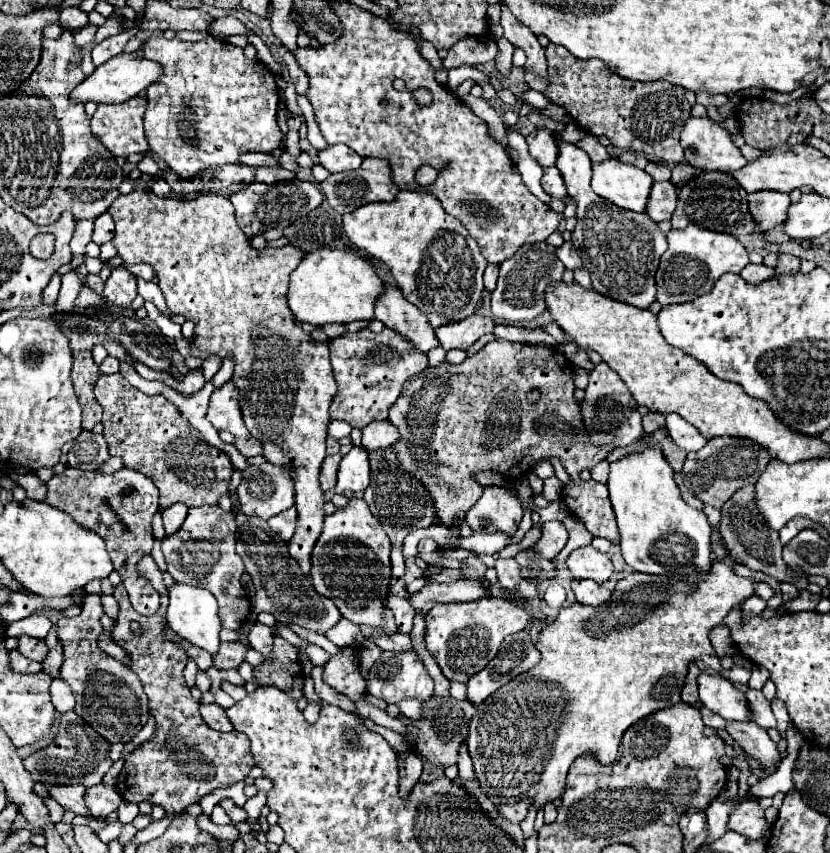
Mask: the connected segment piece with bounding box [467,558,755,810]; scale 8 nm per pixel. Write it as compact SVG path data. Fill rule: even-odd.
M727 558L725 562L715 562L711 566L711 572L695 582L695 584L689 584L685 580L679 580L679 578L673 578L673 576L651 576L651 574L631 574L623 580L617 582L617 588L613 592L613 598L611 602L605 602L603 606L599 608L591 608L591 606L585 606L585 604L571 604L569 608L561 608L557 618L553 620L551 626L543 628L541 634L539 634L539 640L535 642L535 648L541 652L541 660L537 666L533 666L531 670L523 672L521 676L513 678L509 684L505 684L503 688L499 688L495 694L491 694L491 698L487 698L487 702L479 704L477 706L477 716L471 720L471 726L469 726L469 756L473 760L473 768L475 768L475 776L483 788L483 792L491 798L491 802L495 804L517 804L521 800L531 800L531 806L535 806L537 810L543 808L547 802L559 802L563 798L563 792L565 792L565 778L567 778L567 772L571 768L571 764L579 758L579 756L593 756L599 764L609 764L609 762L615 762L617 758L617 748L619 748L619 740L623 736L623 732L637 720L657 712L657 710L663 710L663 708L669 708L673 704L677 704L681 698L681 688L683 688L683 682L685 682L685 674L687 674L687 664L691 660L703 660L707 662L709 668L713 670L721 670L721 664L719 664L719 658L717 654L713 652L711 648L711 642L709 642L709 632L713 626L717 624L723 624L723 618L727 616L727 612L735 606L735 604L741 604L743 600L747 600L749 596L753 596L753 580L751 578L739 578L733 568L731 568L731 558Z

